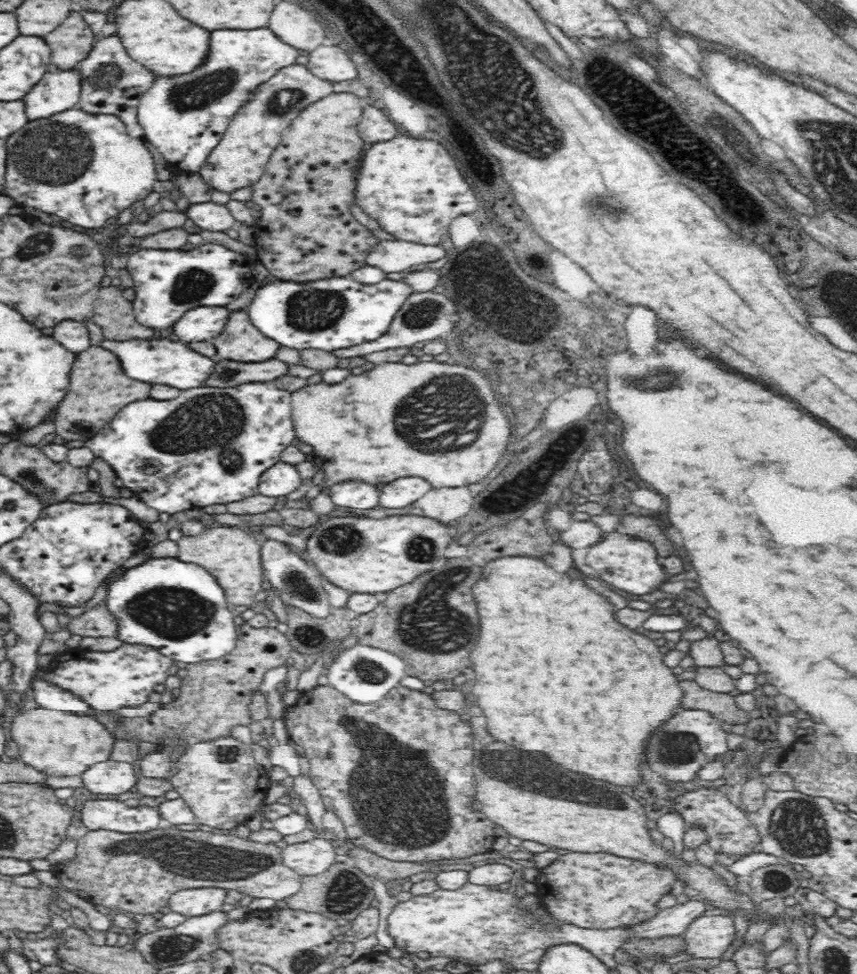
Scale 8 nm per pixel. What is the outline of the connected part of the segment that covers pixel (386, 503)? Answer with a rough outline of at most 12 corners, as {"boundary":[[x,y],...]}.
{"boundary":[[400,478],[382,488],[384,508],[406,508],[430,490],[422,478]]}

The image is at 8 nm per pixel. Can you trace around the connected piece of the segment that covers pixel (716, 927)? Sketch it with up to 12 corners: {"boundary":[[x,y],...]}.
{"boundary":[[702,916],[683,933],[693,958],[721,957],[733,917]]}

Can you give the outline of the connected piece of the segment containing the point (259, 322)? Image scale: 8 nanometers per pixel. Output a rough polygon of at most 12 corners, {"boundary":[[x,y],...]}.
{"boundary":[[350,276],[264,284],[252,324],[331,352],[386,334],[413,288]]}

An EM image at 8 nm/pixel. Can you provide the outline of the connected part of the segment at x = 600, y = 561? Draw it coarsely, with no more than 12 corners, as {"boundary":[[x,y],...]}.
{"boundary":[[606,533],[585,561],[612,587],[640,596],[668,572],[650,542]]}

